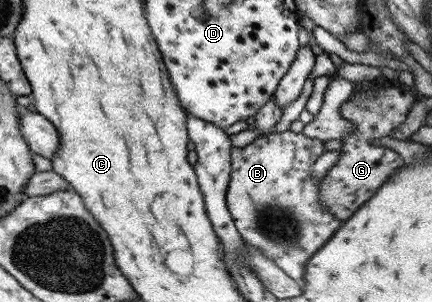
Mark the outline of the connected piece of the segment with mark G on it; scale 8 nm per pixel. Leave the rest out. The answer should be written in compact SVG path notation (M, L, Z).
M380 87L375 92L352 93L340 105L340 116L352 124L354 131L344 135L340 142L340 156L336 163L326 172L318 185L318 202L320 208L330 212L338 222L346 222L352 214L374 196L379 186L382 186L396 170L400 170L405 162L392 149L376 143L378 138L390 136L396 126L404 122L406 114L416 96L410 92L402 92L399 87Z

